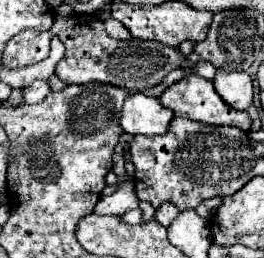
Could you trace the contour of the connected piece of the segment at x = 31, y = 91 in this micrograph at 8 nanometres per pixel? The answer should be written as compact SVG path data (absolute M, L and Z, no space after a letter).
M35 80L35 82L31 82L31 86L27 86L27 88L23 90L23 100L25 100L25 104L37 104L37 102L41 102L49 92L51 92L51 86L49 86L47 80Z

